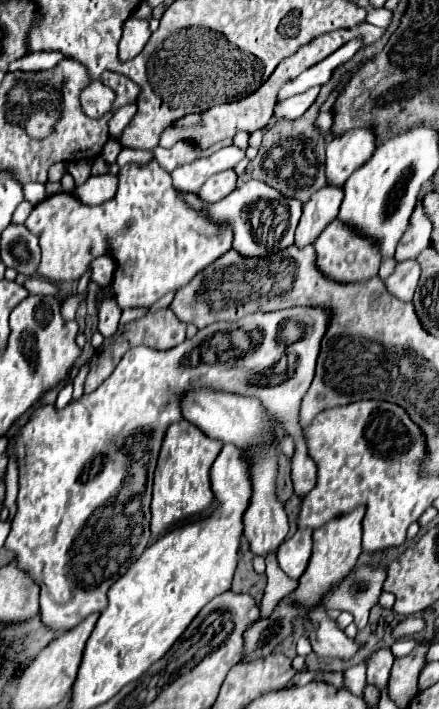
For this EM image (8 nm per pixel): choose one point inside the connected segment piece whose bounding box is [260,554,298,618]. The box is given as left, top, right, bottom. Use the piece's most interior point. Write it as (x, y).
(279, 585)

